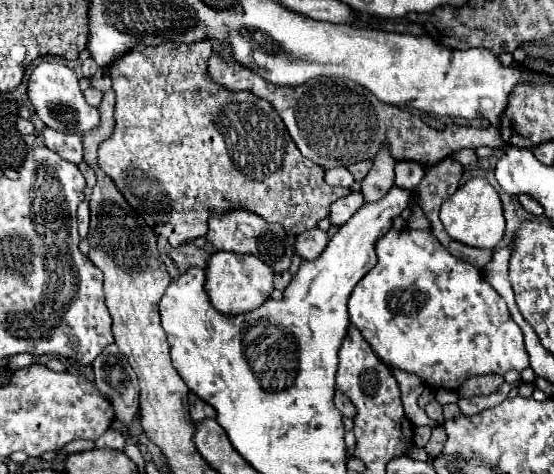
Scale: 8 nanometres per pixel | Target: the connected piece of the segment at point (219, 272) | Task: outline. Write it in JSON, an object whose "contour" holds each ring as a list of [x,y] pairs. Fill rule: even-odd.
{"contour":[[[219,251],[209,259],[205,289],[209,293],[209,299],[221,313],[245,313],[257,309],[257,305],[263,305],[271,297],[275,289],[273,279],[275,271],[269,269],[269,265],[265,265],[259,257]]]}

